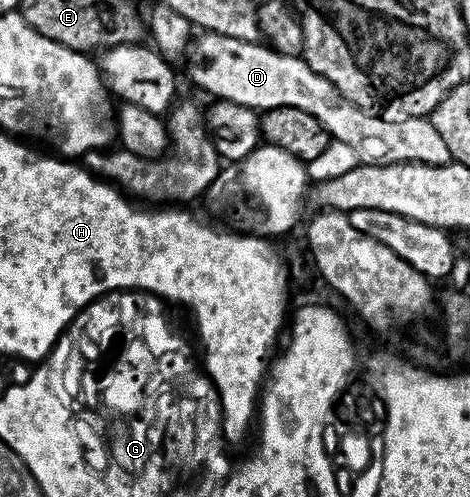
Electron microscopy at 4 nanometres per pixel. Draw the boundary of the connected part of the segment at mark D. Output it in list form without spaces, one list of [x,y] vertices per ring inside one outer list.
[[[207,31],[198,34],[197,39],[197,60],[193,63],[193,79],[205,91],[210,91],[213,97],[217,99],[226,99],[227,101],[235,101],[239,105],[247,105],[254,109],[268,109],[271,107],[294,107],[295,109],[303,109],[307,113],[311,113],[311,117],[315,117],[318,121],[329,130],[330,136],[334,140],[349,145],[351,149],[357,154],[358,160],[362,164],[392,164],[392,163],[425,163],[427,166],[443,166],[450,162],[451,156],[447,145],[443,141],[443,137],[439,137],[439,129],[435,129],[435,125],[428,118],[425,119],[405,119],[409,117],[401,117],[401,120],[396,123],[393,119],[380,119],[377,115],[368,115],[368,110],[365,107],[357,107],[350,99],[344,97],[335,90],[331,85],[331,81],[327,81],[323,77],[319,77],[319,73],[315,73],[308,65],[305,64],[304,59],[295,55],[284,55],[278,51],[274,51],[272,47],[266,45],[264,42],[258,41],[255,43],[248,43],[247,41],[235,41],[235,37],[227,37],[226,35],[217,35],[213,31]]]

